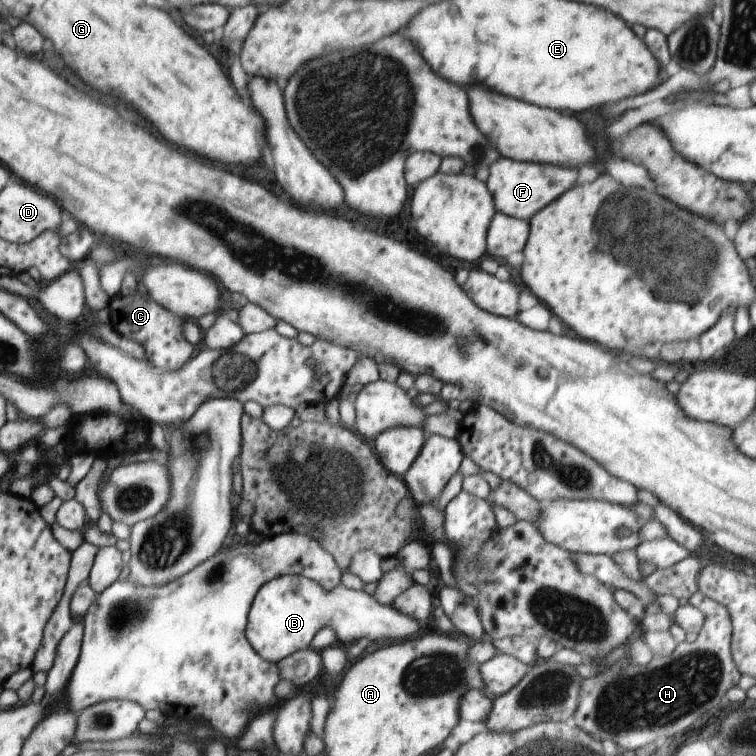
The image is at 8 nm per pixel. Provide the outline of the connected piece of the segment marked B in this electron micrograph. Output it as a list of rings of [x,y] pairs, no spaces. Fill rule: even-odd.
[[[302,575],[275,578],[263,586],[250,617],[248,638],[260,656],[276,663],[310,648],[318,632],[324,628],[331,627],[337,643],[343,647],[362,639],[370,642],[406,640],[414,638],[414,634],[420,630],[418,620],[404,616],[403,612],[396,612],[392,605],[380,604],[365,591],[348,589],[339,584],[332,588],[332,592],[328,592],[328,588],[324,588],[320,581]]]

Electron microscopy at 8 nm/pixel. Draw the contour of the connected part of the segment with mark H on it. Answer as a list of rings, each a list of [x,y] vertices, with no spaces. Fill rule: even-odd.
[[[699,590],[688,600],[688,605],[698,607],[704,614],[704,624],[698,630],[698,636],[694,642],[683,641],[676,646],[676,650],[670,656],[656,656],[646,665],[631,665],[620,672],[602,672],[598,675],[585,678],[582,684],[581,703],[578,710],[572,716],[573,723],[590,734],[600,734],[600,740],[612,740],[612,733],[618,732],[614,738],[622,748],[626,750],[636,750],[644,746],[650,738],[652,732],[648,734],[648,728],[660,728],[666,724],[678,726],[678,730],[689,730],[693,728],[700,719],[718,707],[726,707],[728,700],[725,695],[730,688],[738,684],[741,671],[735,663],[731,654],[731,639],[734,635],[734,623],[731,615],[711,597],[704,596]]]

